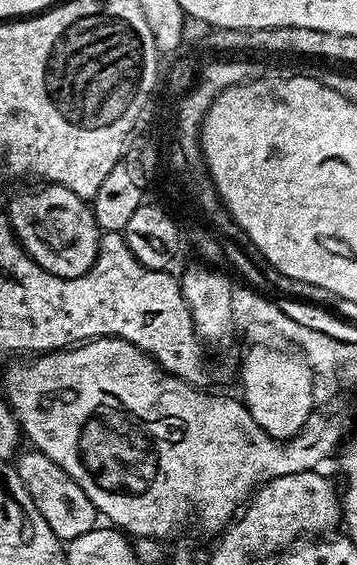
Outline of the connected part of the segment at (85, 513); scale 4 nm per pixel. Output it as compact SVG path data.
M29 449L29 452L23 453L16 460L16 469L26 484L34 505L41 511L45 523L49 523L53 535L66 543L77 539L77 535L85 535L85 531L96 528L98 509L93 507L92 500L81 490L80 485L59 464L53 463L39 450Z

